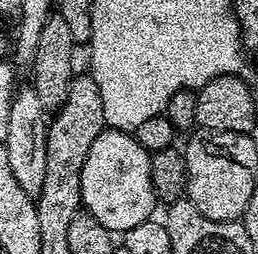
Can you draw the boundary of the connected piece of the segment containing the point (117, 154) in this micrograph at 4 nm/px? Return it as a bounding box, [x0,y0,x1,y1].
[82,130,156,234]

